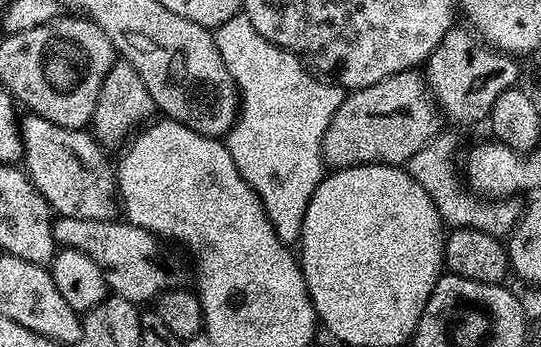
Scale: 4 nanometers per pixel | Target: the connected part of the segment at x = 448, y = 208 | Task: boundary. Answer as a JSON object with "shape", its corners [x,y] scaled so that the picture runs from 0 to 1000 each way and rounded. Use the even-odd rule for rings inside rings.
{"shape":[[[811,389],[791,409],[747,478],[752,499],[791,550],[806,608],[817,622],[819,640],[832,660],[878,660],[922,689],[933,686],[948,666],[961,622],[956,576],[950,573],[893,573],[878,562],[858,530],[850,507],[850,476],[839,467],[839,406],[823,389]]]}

